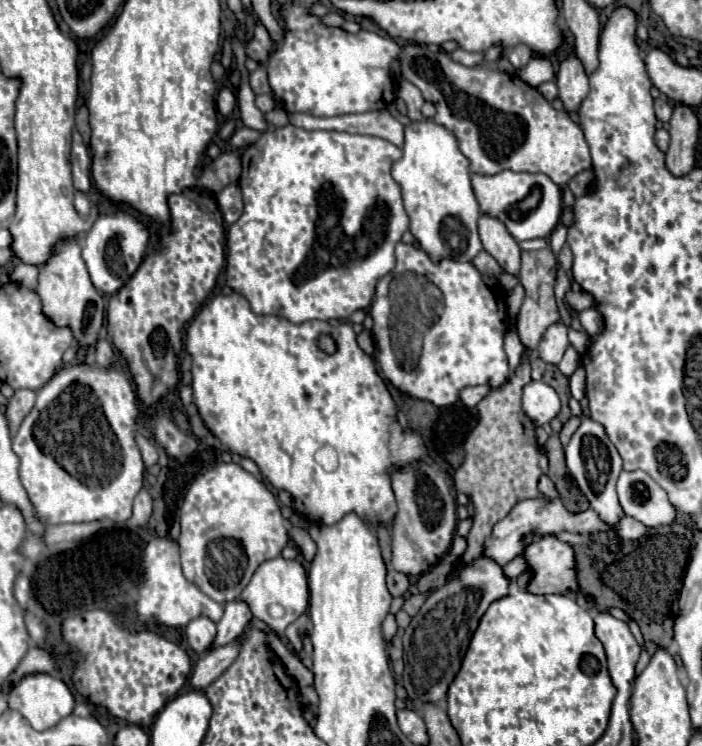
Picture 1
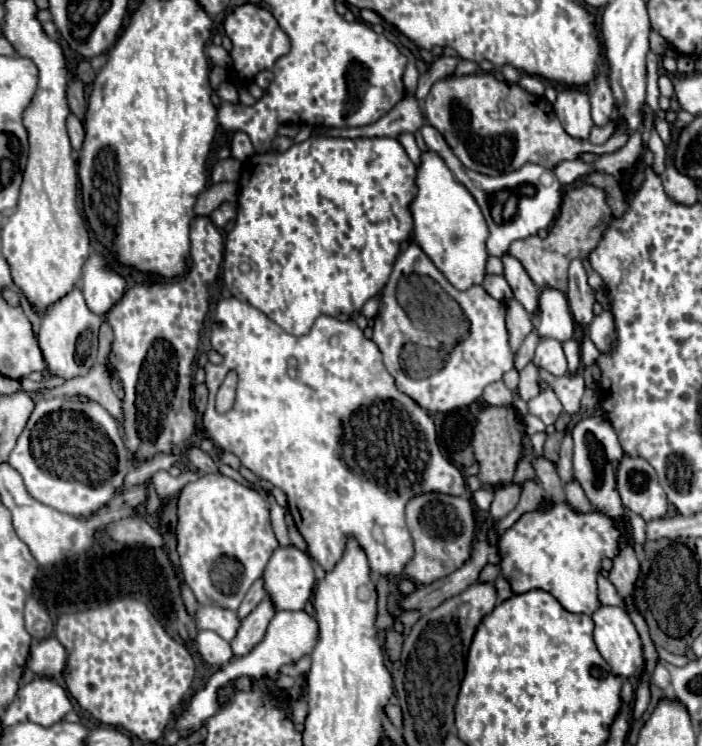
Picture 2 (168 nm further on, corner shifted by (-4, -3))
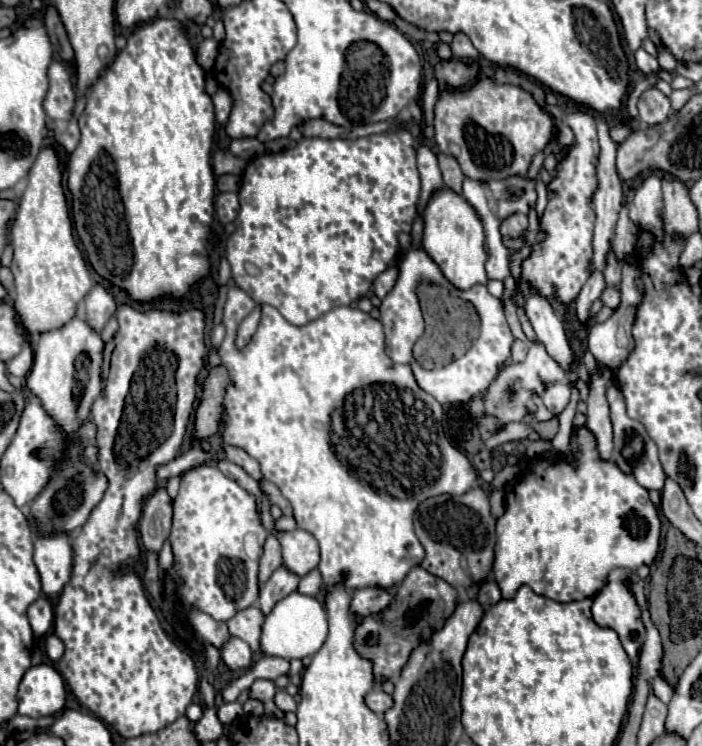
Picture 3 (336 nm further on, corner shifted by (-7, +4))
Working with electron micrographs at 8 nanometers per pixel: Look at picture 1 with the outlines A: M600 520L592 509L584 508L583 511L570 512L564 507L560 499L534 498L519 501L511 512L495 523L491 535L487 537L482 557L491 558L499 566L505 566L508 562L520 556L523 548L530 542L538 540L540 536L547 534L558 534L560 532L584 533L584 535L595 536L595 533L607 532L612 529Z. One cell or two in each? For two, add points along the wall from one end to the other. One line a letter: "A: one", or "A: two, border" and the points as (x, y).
A: one

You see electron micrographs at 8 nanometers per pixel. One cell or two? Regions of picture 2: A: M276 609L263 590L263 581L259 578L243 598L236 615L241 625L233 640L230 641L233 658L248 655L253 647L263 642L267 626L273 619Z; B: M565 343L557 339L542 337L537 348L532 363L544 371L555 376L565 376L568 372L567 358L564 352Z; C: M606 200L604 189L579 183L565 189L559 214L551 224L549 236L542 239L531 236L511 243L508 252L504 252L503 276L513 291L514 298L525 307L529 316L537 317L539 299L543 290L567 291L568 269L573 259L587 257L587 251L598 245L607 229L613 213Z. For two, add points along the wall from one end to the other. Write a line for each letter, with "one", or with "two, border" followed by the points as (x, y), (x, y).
A: two, border (265, 595), (246, 617), (240, 620)
B: one
C: two, border (507, 252), (520, 262), (531, 282), (540, 293)

